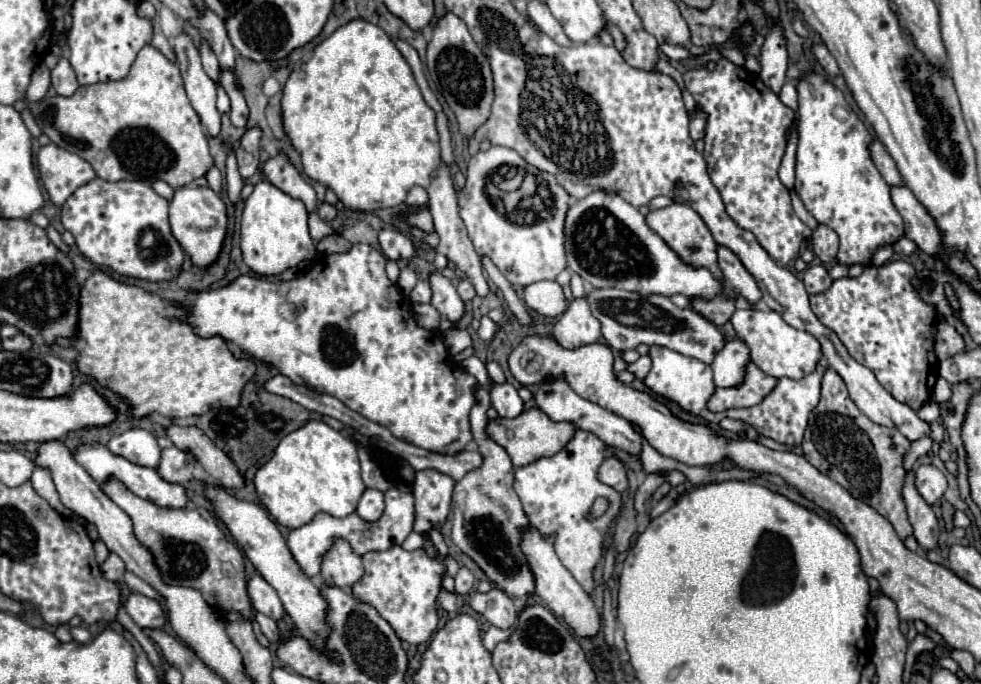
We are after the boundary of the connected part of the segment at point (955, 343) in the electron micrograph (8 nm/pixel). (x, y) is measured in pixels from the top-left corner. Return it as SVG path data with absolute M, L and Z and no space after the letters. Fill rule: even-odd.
M940 322L936 328L936 354L940 360L964 352L964 338L948 322Z

